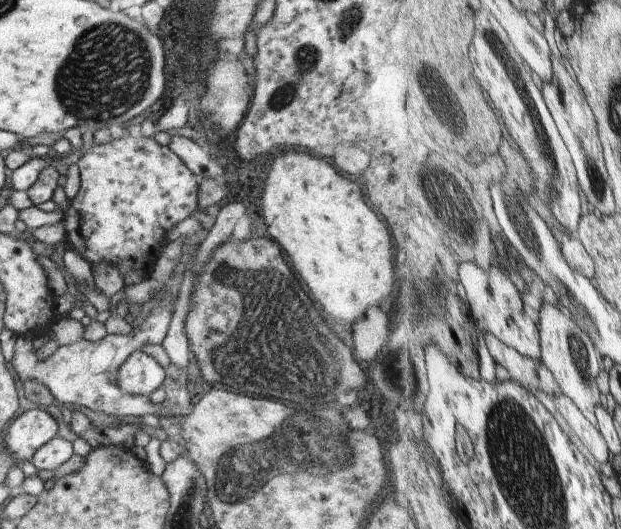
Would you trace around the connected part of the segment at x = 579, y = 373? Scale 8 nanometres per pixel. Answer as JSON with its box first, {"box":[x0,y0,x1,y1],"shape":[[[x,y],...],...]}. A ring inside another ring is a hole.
{"box":[538,301,596,421],"shape":[[[542,301],[540,308],[538,309],[538,335],[540,335],[540,360],[550,371],[552,375],[556,377],[556,381],[560,383],[561,392],[568,395],[580,409],[582,413],[590,419],[590,421],[596,421],[596,397],[594,397],[594,391],[592,387],[588,385],[588,373],[587,373],[587,355],[586,350],[582,346],[583,344],[568,335],[572,333],[572,329],[563,329],[564,315],[562,311],[558,311],[556,307],[552,307],[550,303]]]}

